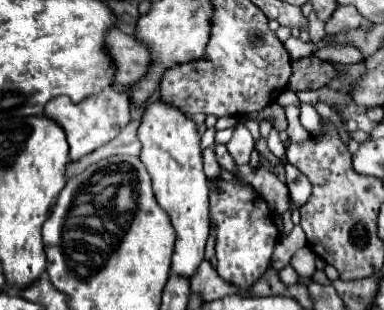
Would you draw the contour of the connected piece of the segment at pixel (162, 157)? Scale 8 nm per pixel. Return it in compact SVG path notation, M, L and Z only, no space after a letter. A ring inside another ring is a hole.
M157 99L143 111L137 137L143 145L139 159L145 163L153 179L155 199L161 205L161 209L171 217L171 225L177 233L171 271L177 275L191 277L203 261L205 241L209 237L211 227L207 197L209 189L201 159L201 135L197 133L197 125L191 117L187 117L175 105Z

